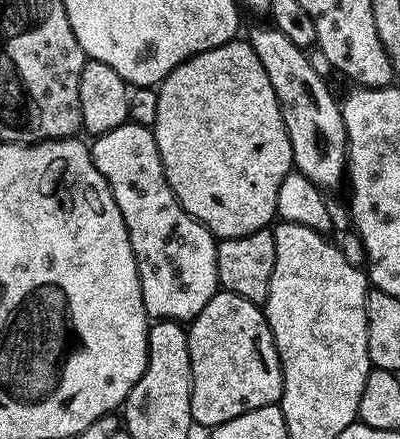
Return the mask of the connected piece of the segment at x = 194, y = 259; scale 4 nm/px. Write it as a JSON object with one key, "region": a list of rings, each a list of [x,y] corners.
{"region":[[[128,122],[94,137],[90,150],[97,170],[105,178],[117,202],[117,210],[121,210],[121,218],[125,218],[129,242],[135,251],[141,294],[148,317],[152,321],[194,320],[197,314],[201,314],[201,310],[205,310],[205,302],[209,302],[209,298],[213,298],[220,291],[215,249],[217,240],[201,221],[192,218],[177,202],[161,166],[161,154],[157,150],[154,131],[148,125],[146,128],[143,124]]]}

